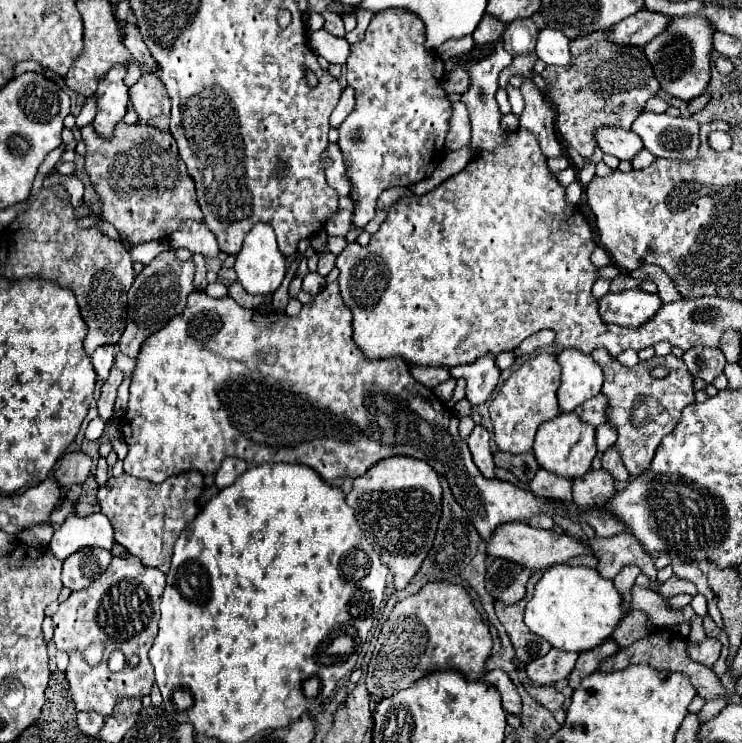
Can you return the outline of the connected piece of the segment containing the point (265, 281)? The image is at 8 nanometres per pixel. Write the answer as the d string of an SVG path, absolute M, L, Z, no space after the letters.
M256 223L252 227L252 231L246 235L240 253L236 255L234 271L238 275L238 283L244 287L246 293L250 293L250 295L268 295L268 293L274 293L280 287L280 283L284 279L284 271L286 271L284 263L286 263L286 259L278 251L274 229L268 223Z

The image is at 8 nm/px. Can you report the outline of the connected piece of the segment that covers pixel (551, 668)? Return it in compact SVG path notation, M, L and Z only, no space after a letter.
M550 649L548 655L526 667L528 679L536 685L556 685L572 673L576 659L578 653L560 653L560 649Z

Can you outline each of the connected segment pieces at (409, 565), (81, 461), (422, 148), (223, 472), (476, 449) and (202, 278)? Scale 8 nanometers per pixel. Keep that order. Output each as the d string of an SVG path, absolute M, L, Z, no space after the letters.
M386 457L372 465L362 477L354 479L352 491L346 495L346 503L356 511L356 521L368 541L372 543L374 551L380 555L380 561L392 569L396 589L404 589L410 579L420 569L424 557L428 555L428 549L432 547L436 527L440 521L440 509L442 509L442 487L436 471L420 459L412 457Z
M74 451L74 453L66 453L60 459L60 467L52 471L54 479L62 485L62 487L72 487L74 483L84 483L84 479L90 473L90 457L86 453Z
M404 9L380 11L372 17L366 37L350 47L346 61L348 85L356 91L356 107L338 127L340 149L346 161L348 177L352 183L352 199L356 201L354 225L364 227L376 213L376 201L382 191L400 185L410 187L424 181L434 173L444 157L444 137L450 119L450 101L446 99L440 81L444 79L444 67L440 57L432 57L424 49L424 25L422 21Z
M236 457L224 459L224 463L220 465L220 469L218 469L218 473L216 473L216 487L218 487L218 489L230 487L246 469L248 469L248 463L246 463L246 461L240 461L240 459L236 459Z
M476 425L474 431L470 433L470 437L466 439L470 453L474 457L476 467L480 469L480 473L486 479L494 477L494 461L492 461L492 451L490 451L490 433L486 427Z
M192 255L192 261L196 263L196 273L194 285L197 290L204 290L208 285L206 280L207 269L204 267L204 257L202 255Z

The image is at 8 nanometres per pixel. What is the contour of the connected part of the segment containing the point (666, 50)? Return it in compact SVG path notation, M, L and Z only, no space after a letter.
M676 17L660 37L652 39L644 47L646 57L654 67L654 75L668 95L682 101L692 101L704 93L710 81L712 33L714 29L708 25L708 21L700 17Z

